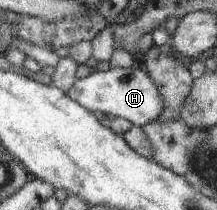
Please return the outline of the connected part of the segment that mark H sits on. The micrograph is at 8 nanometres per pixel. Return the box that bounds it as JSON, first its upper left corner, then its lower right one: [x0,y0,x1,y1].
[65,64,163,127]

